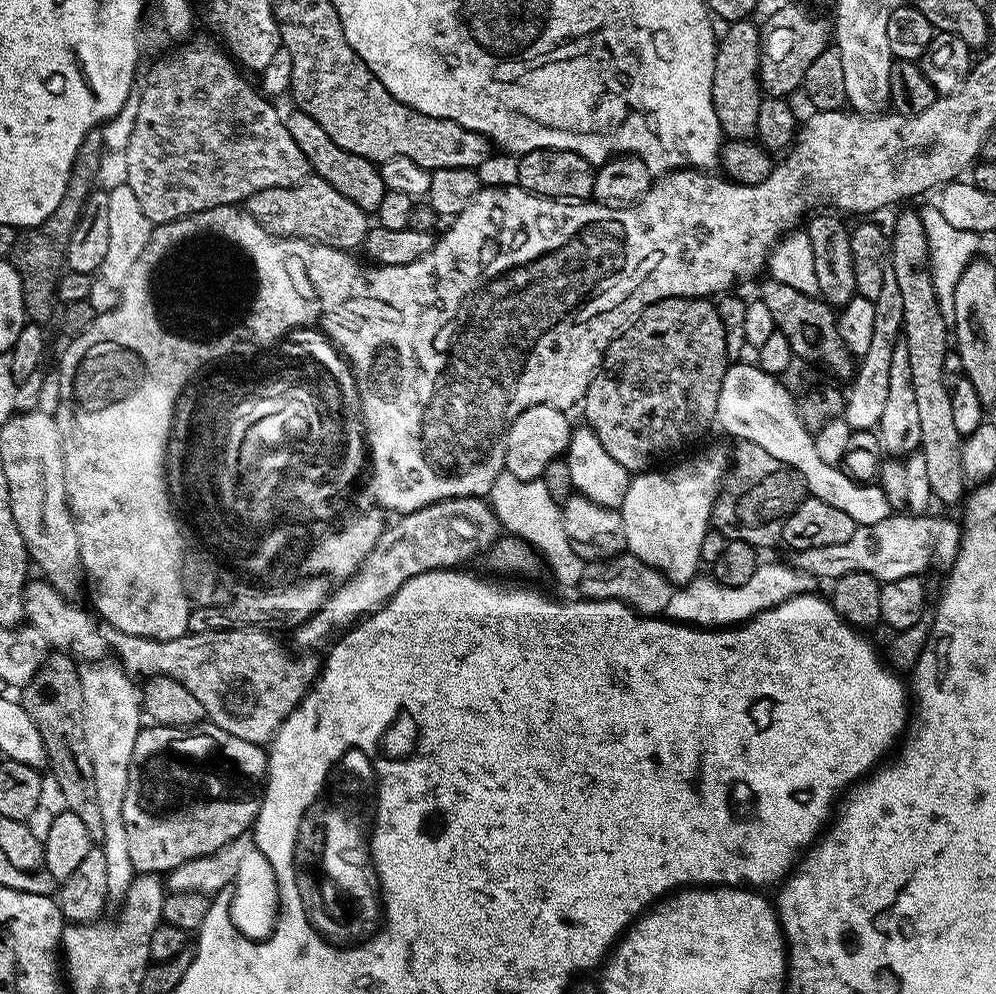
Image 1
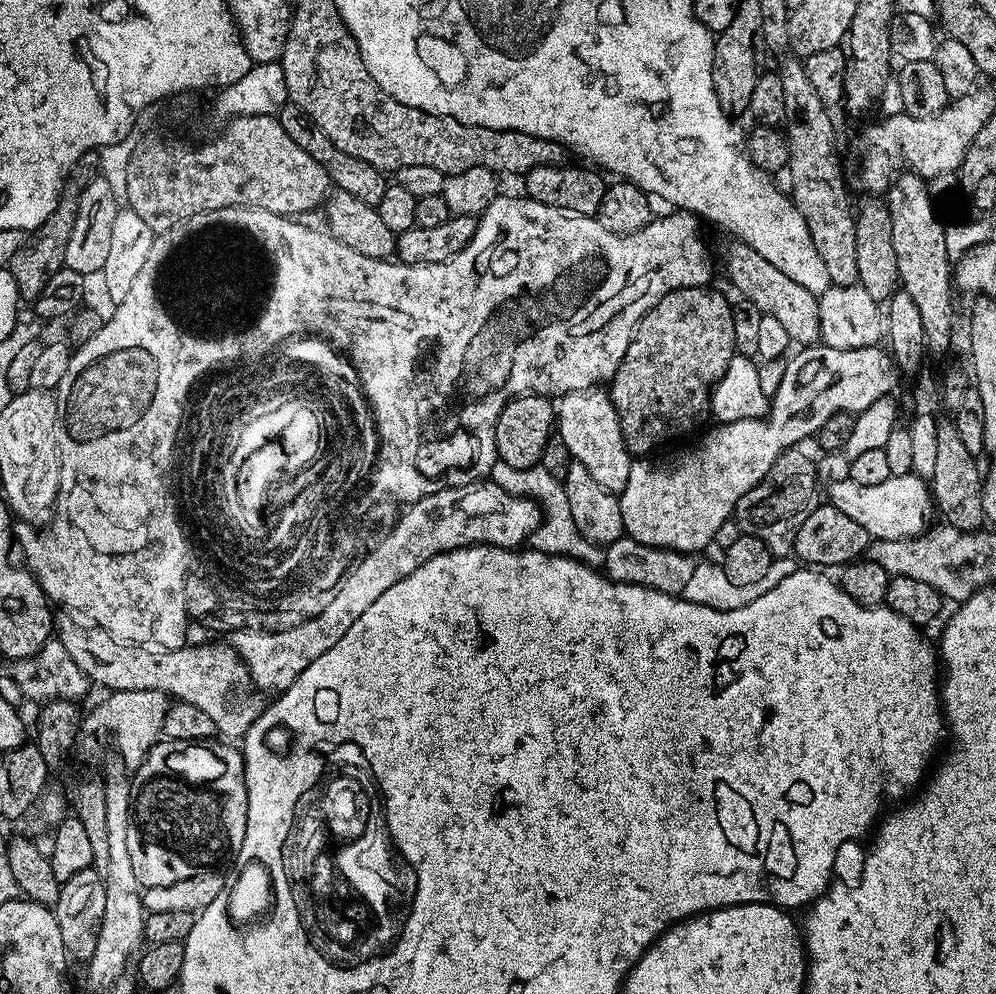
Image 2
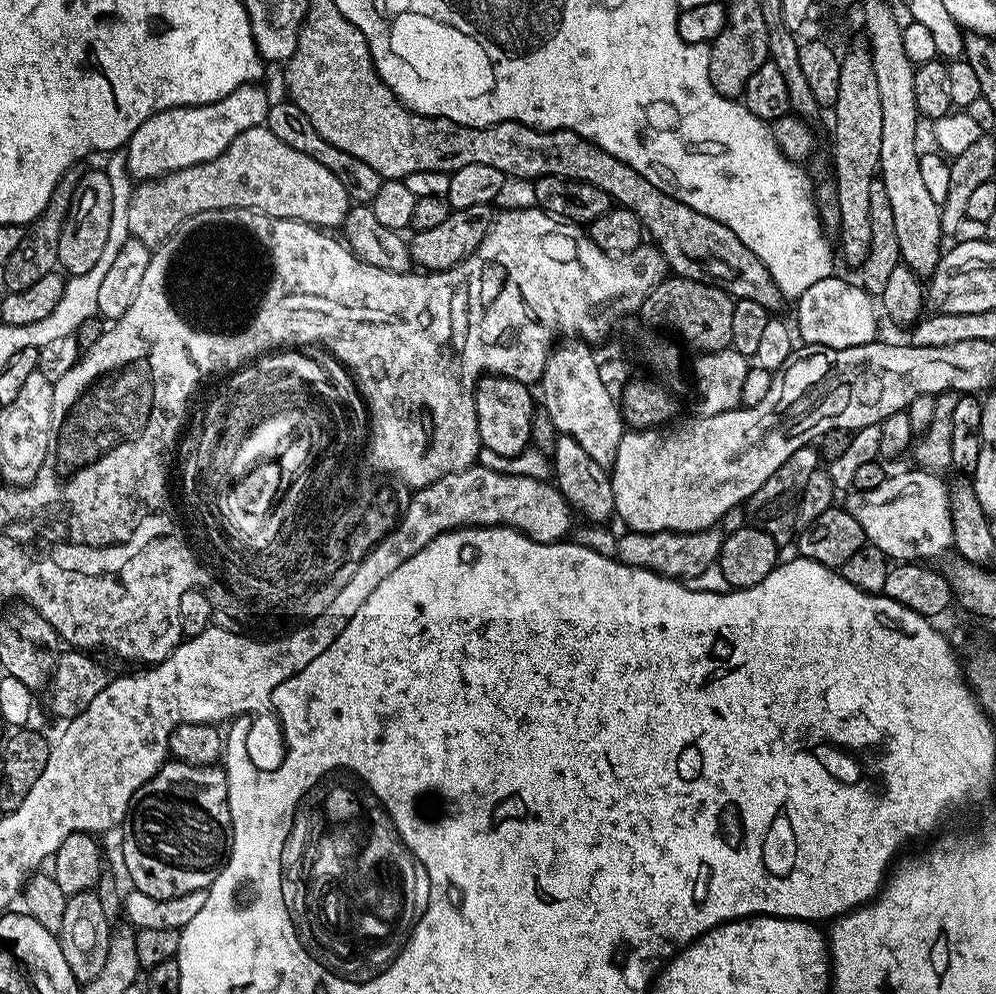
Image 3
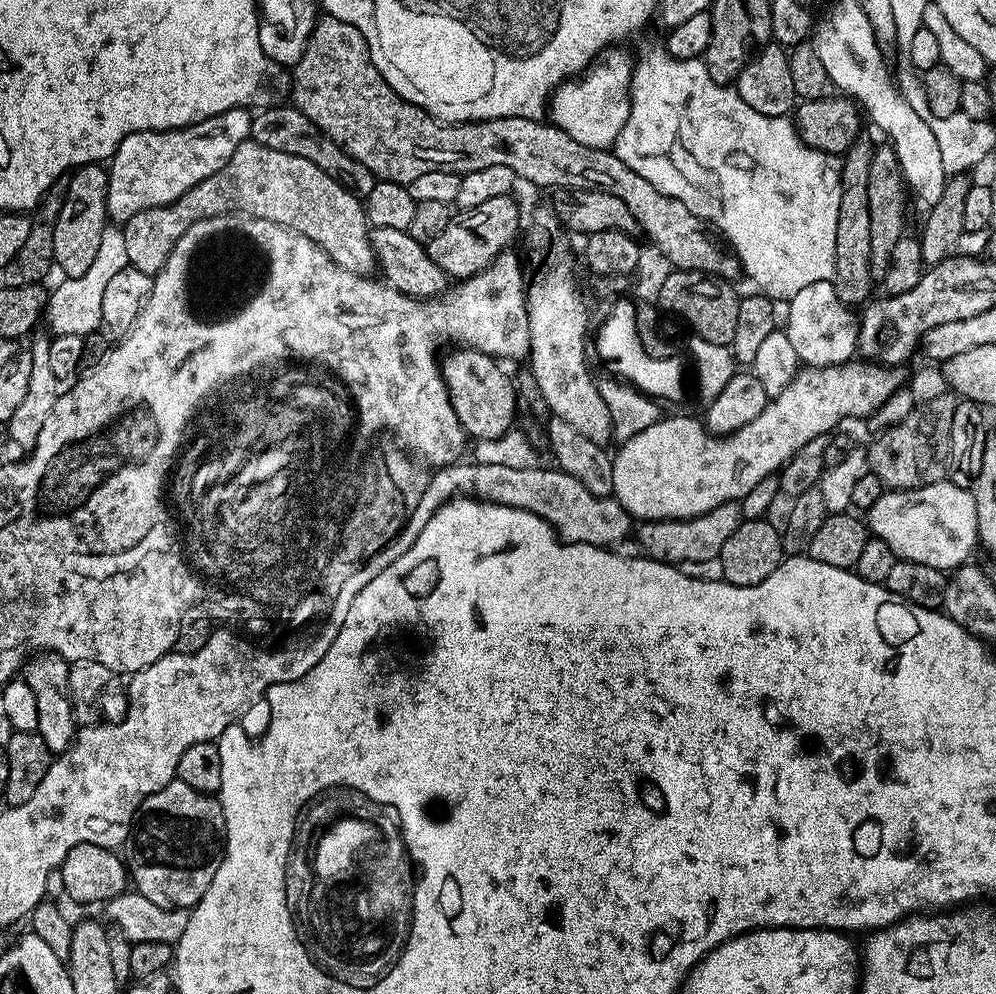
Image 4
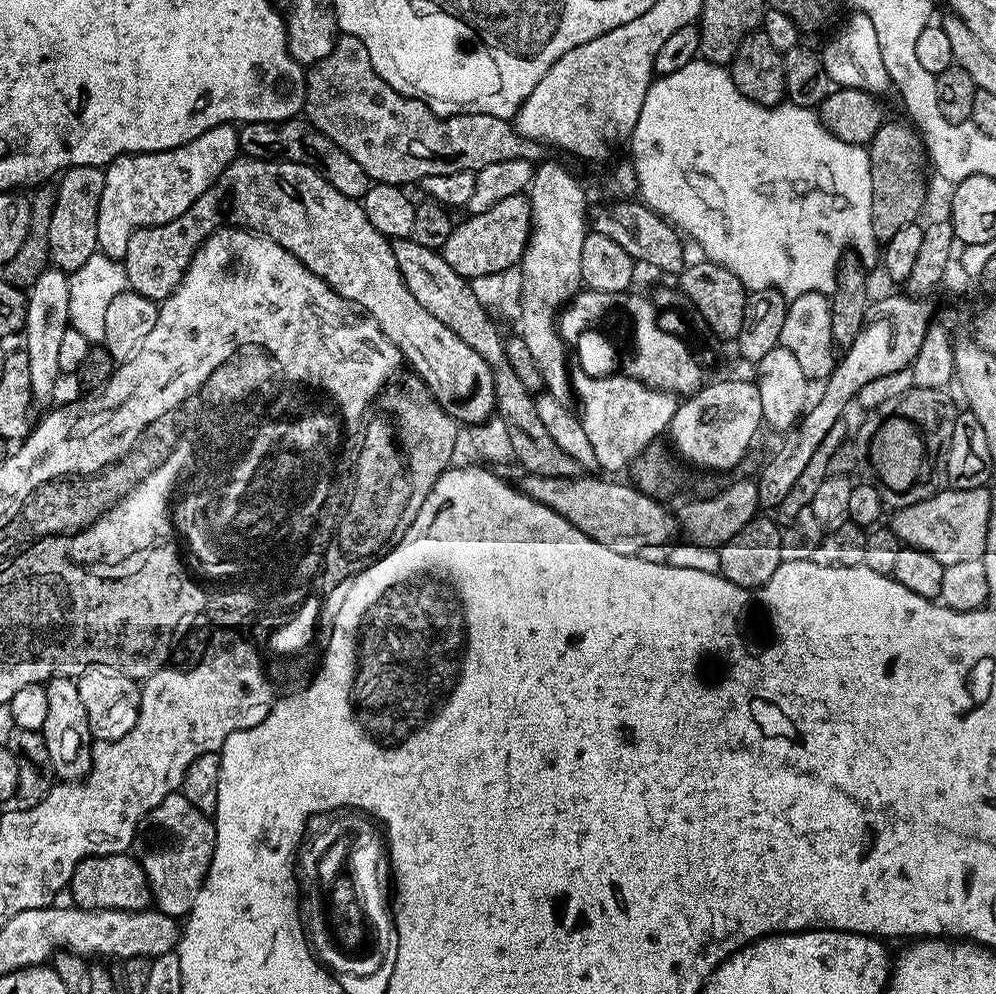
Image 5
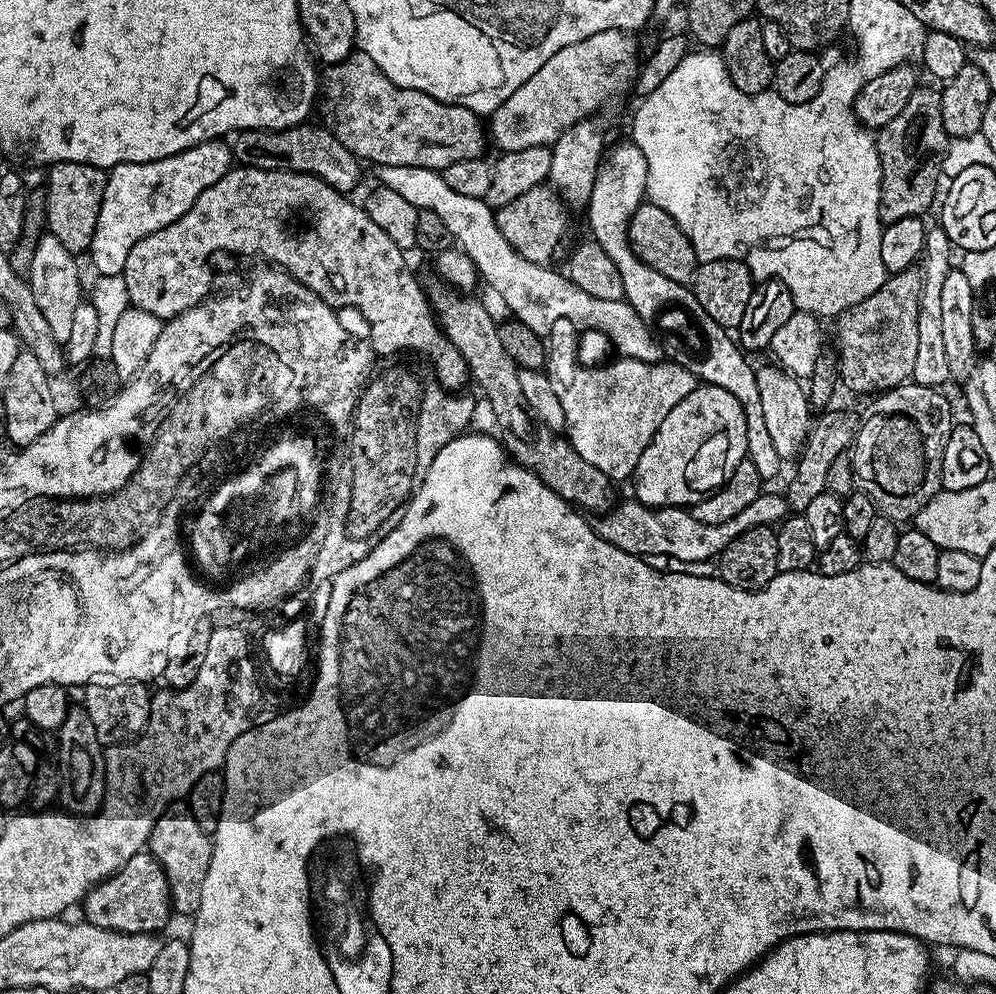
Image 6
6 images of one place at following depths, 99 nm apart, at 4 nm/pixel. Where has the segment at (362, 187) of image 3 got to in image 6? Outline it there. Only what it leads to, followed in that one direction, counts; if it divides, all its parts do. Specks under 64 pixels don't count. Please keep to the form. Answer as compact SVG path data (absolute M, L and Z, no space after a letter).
M305 122L289 128L271 130L247 128L244 132L237 132L230 140L233 161L246 168L261 167L263 162L268 166L286 168L289 172L308 172L334 190L352 194L360 184L361 161L353 152L346 150L346 146L338 142L338 138L334 138L329 128L312 123Z

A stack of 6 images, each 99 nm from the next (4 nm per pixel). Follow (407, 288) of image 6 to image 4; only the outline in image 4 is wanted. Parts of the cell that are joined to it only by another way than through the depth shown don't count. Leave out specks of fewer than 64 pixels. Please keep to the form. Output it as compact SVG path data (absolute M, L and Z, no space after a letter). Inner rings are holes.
M247 139L234 150L234 158L218 170L218 174L210 174L198 186L186 190L182 198L164 204L160 208L147 208L123 221L122 231L126 238L126 254L131 267L149 274L155 274L166 262L166 258L182 238L182 234L194 222L202 218L227 216L229 214L247 214L266 218L270 222L278 222L298 234L313 240L335 264L346 270L356 272L360 276L371 277L377 271L376 255L368 237L370 225L368 215L364 213L361 197L343 188L330 174L318 170L314 162L306 162L306 158L298 158L294 154L286 154L282 150L270 150L270 146L262 146L257 140ZM461 347L442 364L444 381L448 387L448 397L454 406L458 422L465 433L476 440L498 438L513 431L518 409L516 386L511 375L507 376L498 363L497 357L487 356L477 348Z

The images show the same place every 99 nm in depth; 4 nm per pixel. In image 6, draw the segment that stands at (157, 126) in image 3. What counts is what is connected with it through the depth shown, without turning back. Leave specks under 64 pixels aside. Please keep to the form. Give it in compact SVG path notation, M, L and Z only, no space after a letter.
M223 139L204 140L190 150L182 150L170 158L158 158L145 164L122 163L108 172L102 206L98 210L98 226L94 230L90 257L100 276L119 276L124 271L126 254L144 236L154 234L170 222L182 218L190 206L218 178L234 166L231 147Z

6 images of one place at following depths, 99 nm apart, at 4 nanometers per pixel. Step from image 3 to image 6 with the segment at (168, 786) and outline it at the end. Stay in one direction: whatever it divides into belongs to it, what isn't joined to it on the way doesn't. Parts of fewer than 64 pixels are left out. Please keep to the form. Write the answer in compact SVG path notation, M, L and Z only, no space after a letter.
M180 802L167 808L154 822L147 851L158 858L158 862L166 870L173 913L180 915L181 912L187 918L195 917L202 902L202 882L206 882L206 870L210 870L212 836L204 832L202 826L198 826L192 809Z

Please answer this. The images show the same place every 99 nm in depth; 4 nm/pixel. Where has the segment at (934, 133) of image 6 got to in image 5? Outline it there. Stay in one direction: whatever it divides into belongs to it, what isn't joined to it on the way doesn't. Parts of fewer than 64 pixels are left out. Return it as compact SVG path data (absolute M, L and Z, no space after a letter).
M888 118L866 147L872 183L872 225L877 241L887 242L902 226L910 226L921 219L920 211L928 196L928 184L920 173L920 155L921 158L925 155L925 146L911 123L899 124Z

